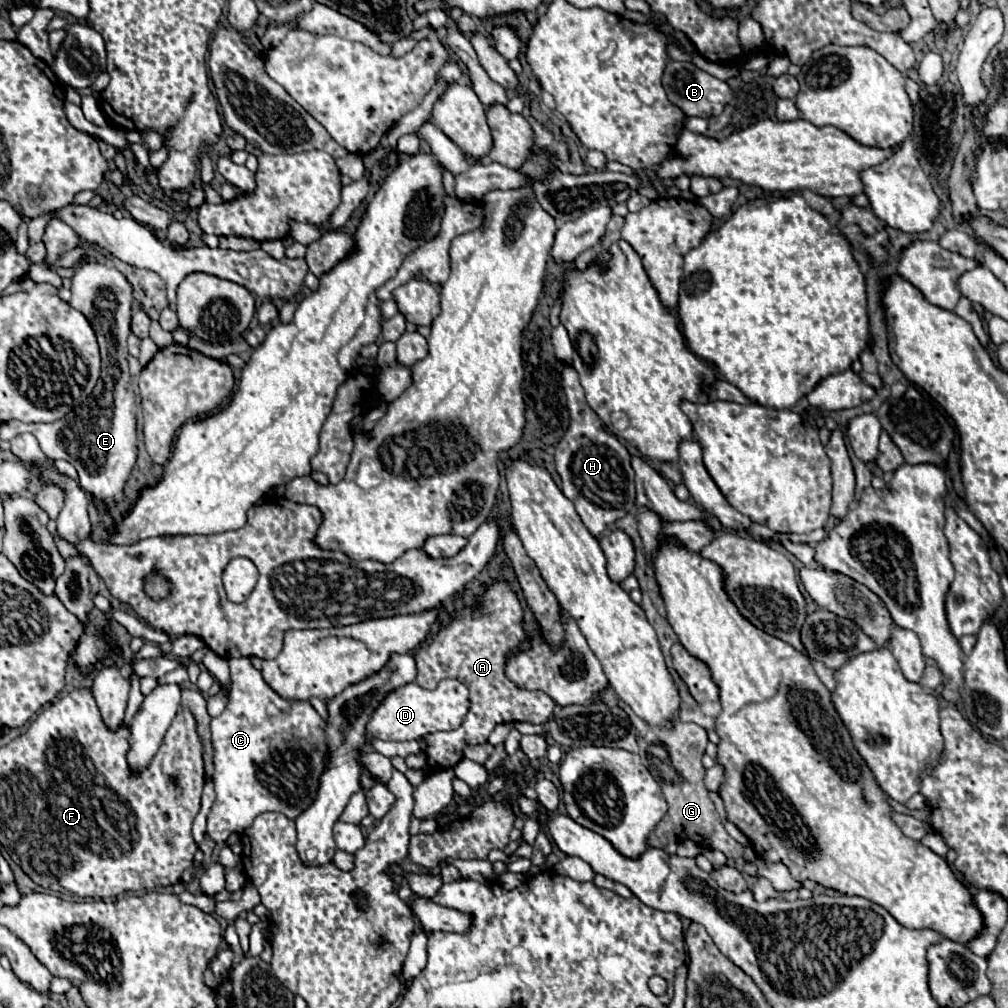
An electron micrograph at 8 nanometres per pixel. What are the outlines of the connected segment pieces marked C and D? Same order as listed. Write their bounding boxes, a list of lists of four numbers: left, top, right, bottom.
[[207,657,329,843],[365,679,469,741]]

